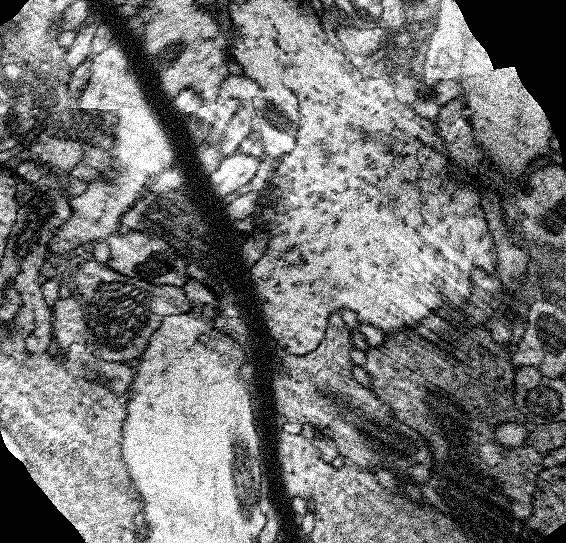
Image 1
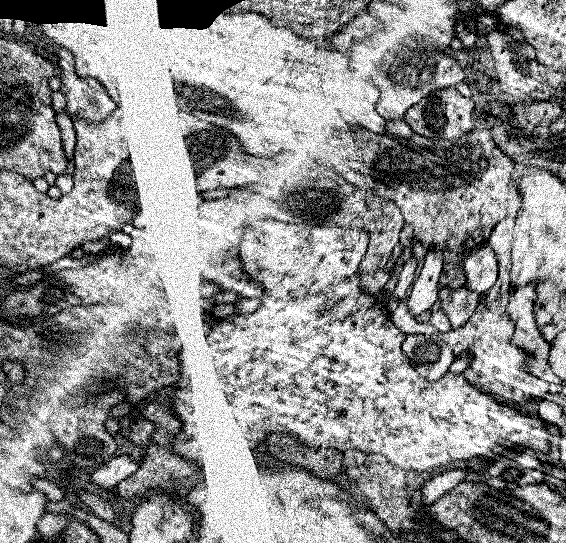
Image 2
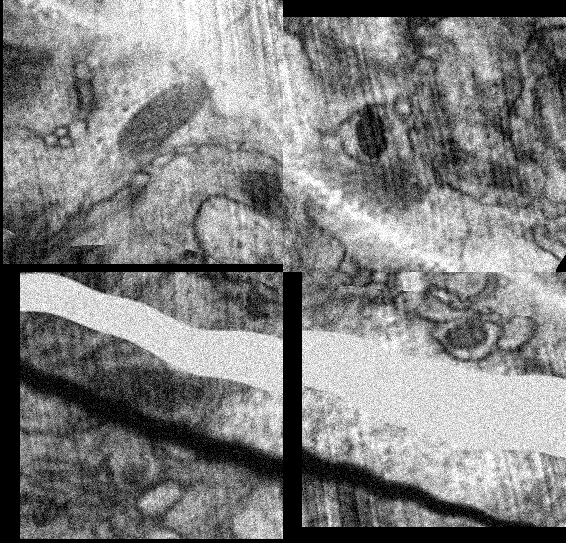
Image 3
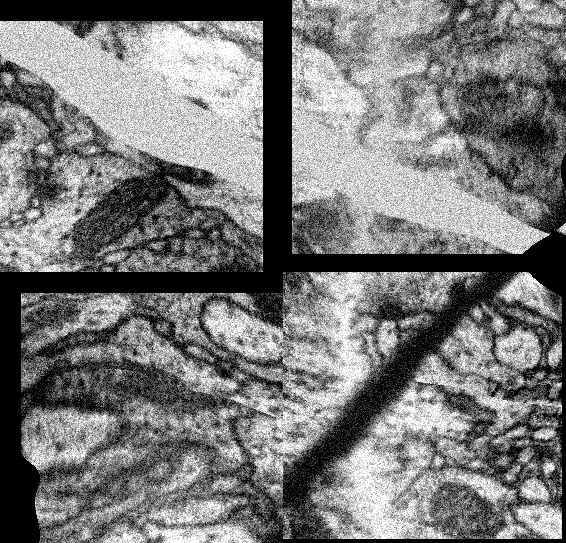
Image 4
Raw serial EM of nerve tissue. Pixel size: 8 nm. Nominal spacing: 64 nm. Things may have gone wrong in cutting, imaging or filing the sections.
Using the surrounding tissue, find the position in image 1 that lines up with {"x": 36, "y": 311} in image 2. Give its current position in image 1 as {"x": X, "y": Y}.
{"x": 434, "y": 448}

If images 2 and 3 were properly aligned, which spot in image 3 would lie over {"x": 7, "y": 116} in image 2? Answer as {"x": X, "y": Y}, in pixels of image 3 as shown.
{"x": 25, "y": 86}

